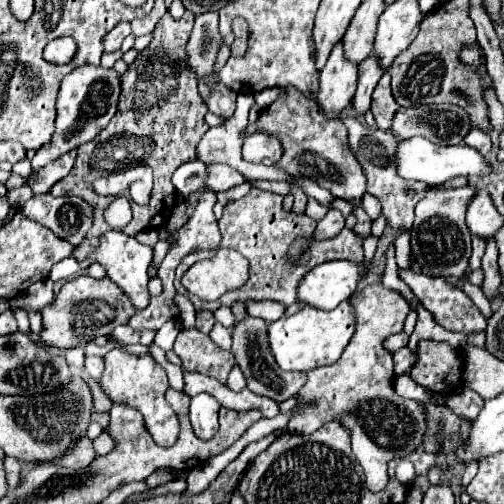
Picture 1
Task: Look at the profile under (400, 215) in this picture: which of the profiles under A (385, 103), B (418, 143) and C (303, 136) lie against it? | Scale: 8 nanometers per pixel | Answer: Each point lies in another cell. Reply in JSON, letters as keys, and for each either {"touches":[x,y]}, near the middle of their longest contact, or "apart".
{"A":{"touches":[382,129]},"B":{"touches":[402,177]},"C":{"touches":[354,153]}}

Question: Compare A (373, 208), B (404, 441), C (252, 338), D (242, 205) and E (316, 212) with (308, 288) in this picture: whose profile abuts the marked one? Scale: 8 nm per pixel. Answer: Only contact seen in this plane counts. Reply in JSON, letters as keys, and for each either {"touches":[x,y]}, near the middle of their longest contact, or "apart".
{"A":"apart","B":{"touches":[355,292]},"C":"apart","D":{"touches":[298,281]},"E":"apart"}

